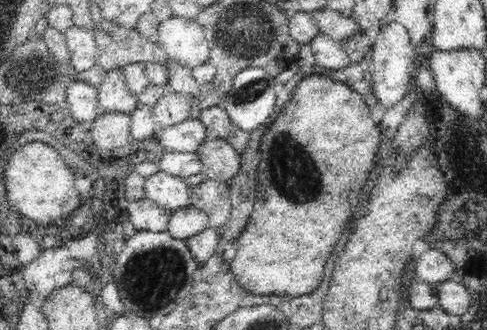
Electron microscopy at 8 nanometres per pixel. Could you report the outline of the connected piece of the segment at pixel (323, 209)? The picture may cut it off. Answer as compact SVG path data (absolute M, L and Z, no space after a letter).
M310 74L301 79L295 89L294 97L265 126L264 135L262 135L262 140L260 140L260 153L262 155L257 173L255 204L248 223L244 226L244 231L238 239L234 240L236 257L231 261L231 270L244 290L248 290L248 292L253 294L260 294L261 296L270 294L303 296L312 293L321 284L326 262L338 244L347 224L353 220L352 215L356 213L358 202L360 202L360 198L362 198L369 187L368 177L375 166L376 151L381 142L382 126L376 125L372 121L372 109L365 103L365 98L360 93L353 91L348 84L330 77Z

